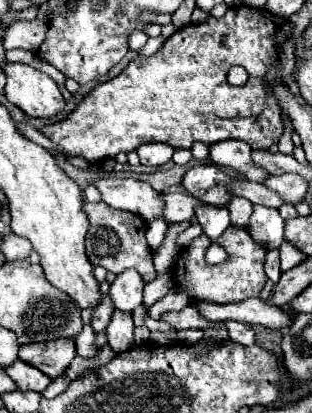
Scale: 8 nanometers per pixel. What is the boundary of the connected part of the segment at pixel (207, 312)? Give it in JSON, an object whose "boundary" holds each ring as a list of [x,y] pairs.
{"boundary":[[[247,298],[235,304],[209,304],[207,300],[197,300],[195,306],[211,322],[237,320],[243,324],[261,324],[271,330],[283,330],[293,322],[289,312],[283,312],[281,308],[275,308],[261,298]]]}

